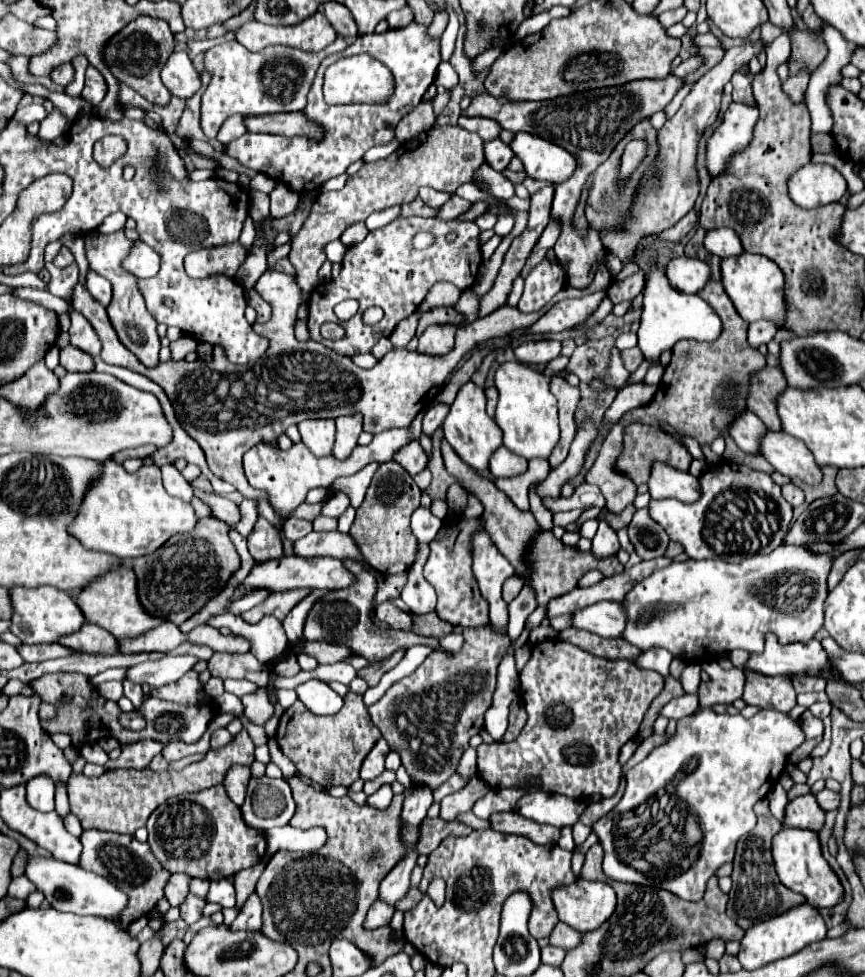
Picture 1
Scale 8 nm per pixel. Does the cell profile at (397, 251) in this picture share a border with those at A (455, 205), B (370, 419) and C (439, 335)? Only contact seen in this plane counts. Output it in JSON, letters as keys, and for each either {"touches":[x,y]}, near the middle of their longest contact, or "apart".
{"A":{"touches":[444,220]},"B":{"touches":[330,348]},"C":"apart"}

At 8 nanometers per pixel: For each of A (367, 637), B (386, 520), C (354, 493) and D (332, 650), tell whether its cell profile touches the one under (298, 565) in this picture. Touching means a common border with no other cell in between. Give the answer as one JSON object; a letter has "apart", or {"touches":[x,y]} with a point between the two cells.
{"A":{"touches":[350,573]},"B":"apart","C":"apart","D":"apart"}

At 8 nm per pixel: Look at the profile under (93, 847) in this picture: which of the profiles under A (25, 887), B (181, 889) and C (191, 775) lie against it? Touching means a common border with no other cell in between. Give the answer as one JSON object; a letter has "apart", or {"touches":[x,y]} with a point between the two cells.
{"A":"apart","B":{"touches":[165,885]},"C":{"touches":[109,831]}}

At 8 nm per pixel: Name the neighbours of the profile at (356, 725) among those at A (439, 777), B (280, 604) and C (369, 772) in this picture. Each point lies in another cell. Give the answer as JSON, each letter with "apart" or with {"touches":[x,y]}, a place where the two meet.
{"A":{"touches":[373,722]},"B":"apart","C":{"touches":[366,756]}}

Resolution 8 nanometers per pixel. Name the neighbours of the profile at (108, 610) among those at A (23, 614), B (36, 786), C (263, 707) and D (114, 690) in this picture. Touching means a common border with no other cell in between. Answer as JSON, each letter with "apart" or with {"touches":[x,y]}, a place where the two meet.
{"A":{"touches":[80,608]},"B":"apart","C":"apart","D":"apart"}

